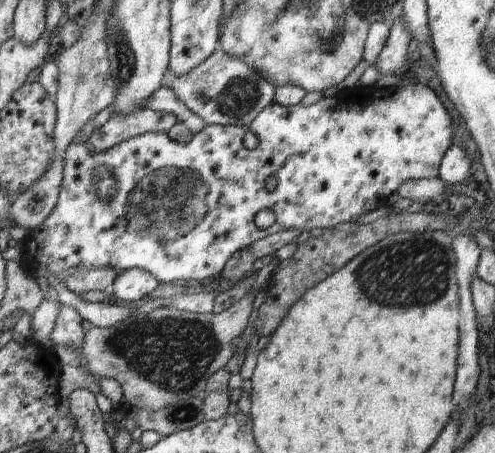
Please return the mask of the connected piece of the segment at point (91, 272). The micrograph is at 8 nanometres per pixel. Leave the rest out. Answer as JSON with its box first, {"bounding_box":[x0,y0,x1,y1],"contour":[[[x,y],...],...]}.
{"bounding_box":[64,267,120,294],"contour":[[[78,267],[70,277],[64,279],[66,288],[74,294],[88,291],[111,291],[112,283],[120,271],[112,267]]]}

